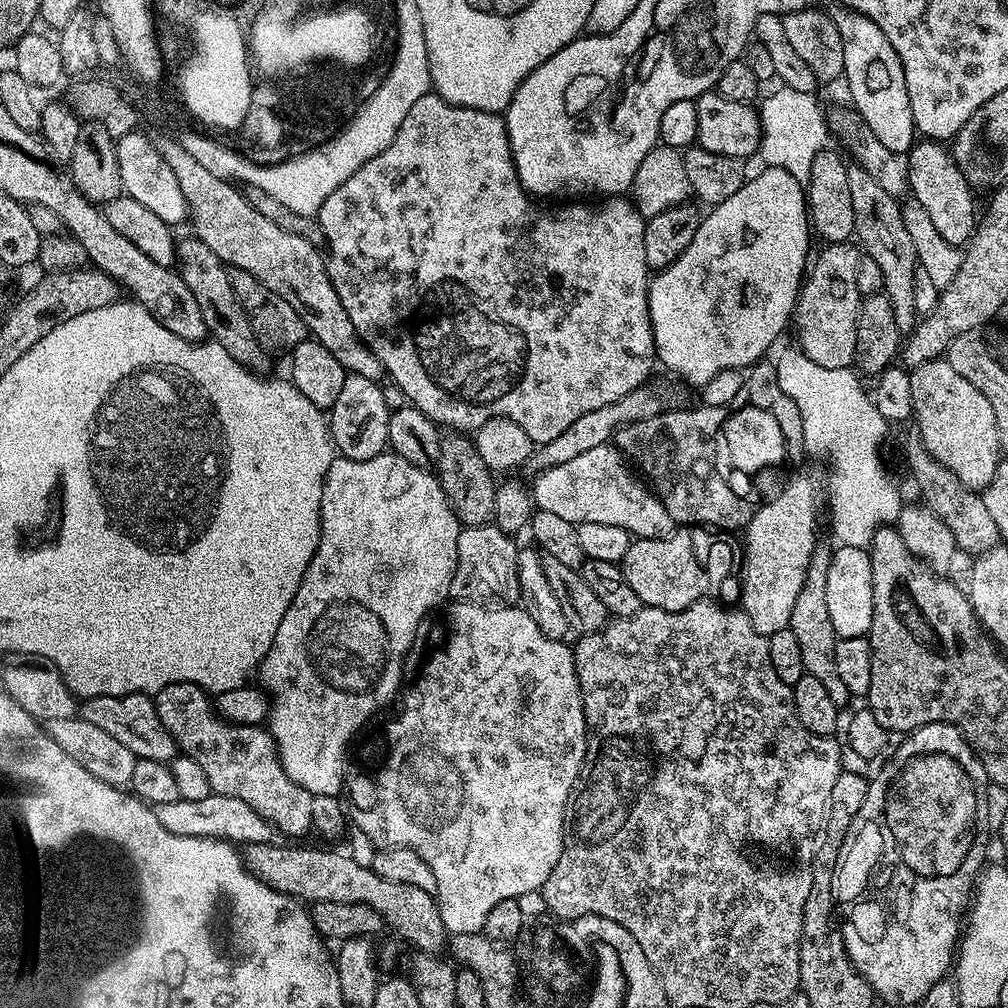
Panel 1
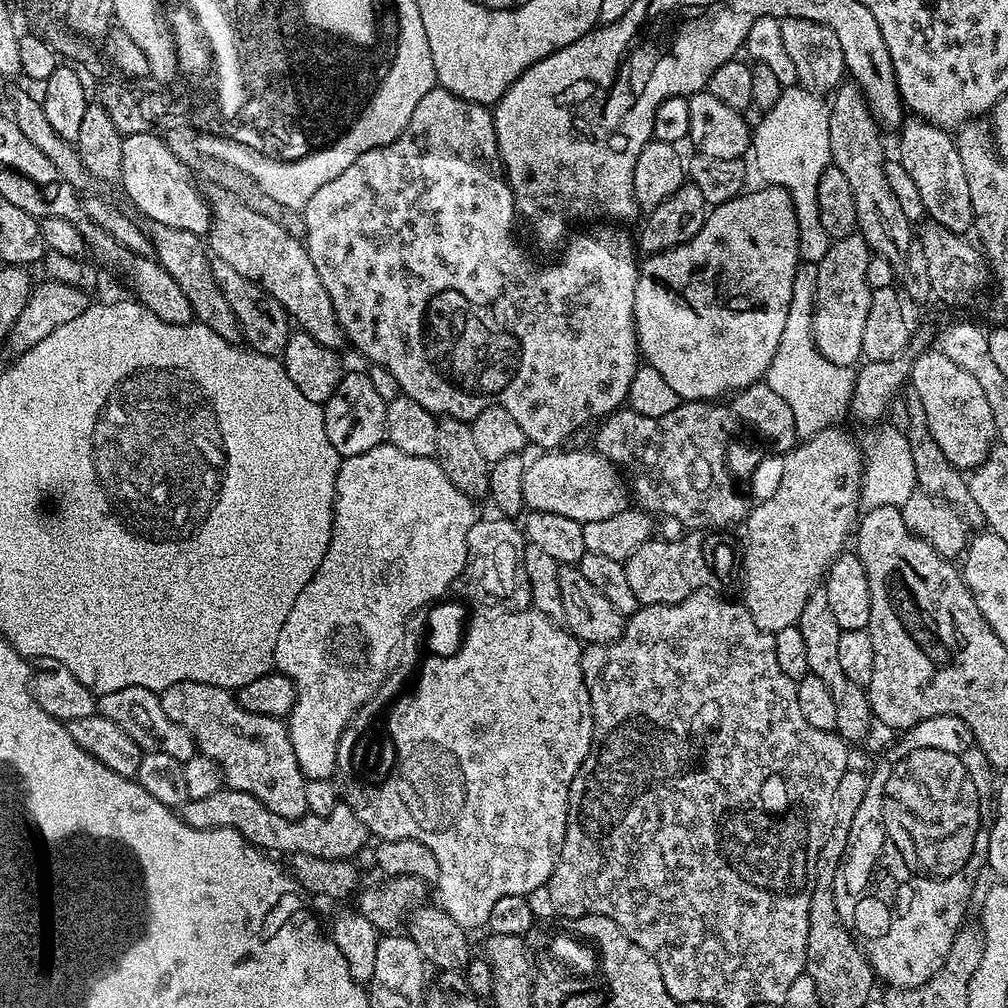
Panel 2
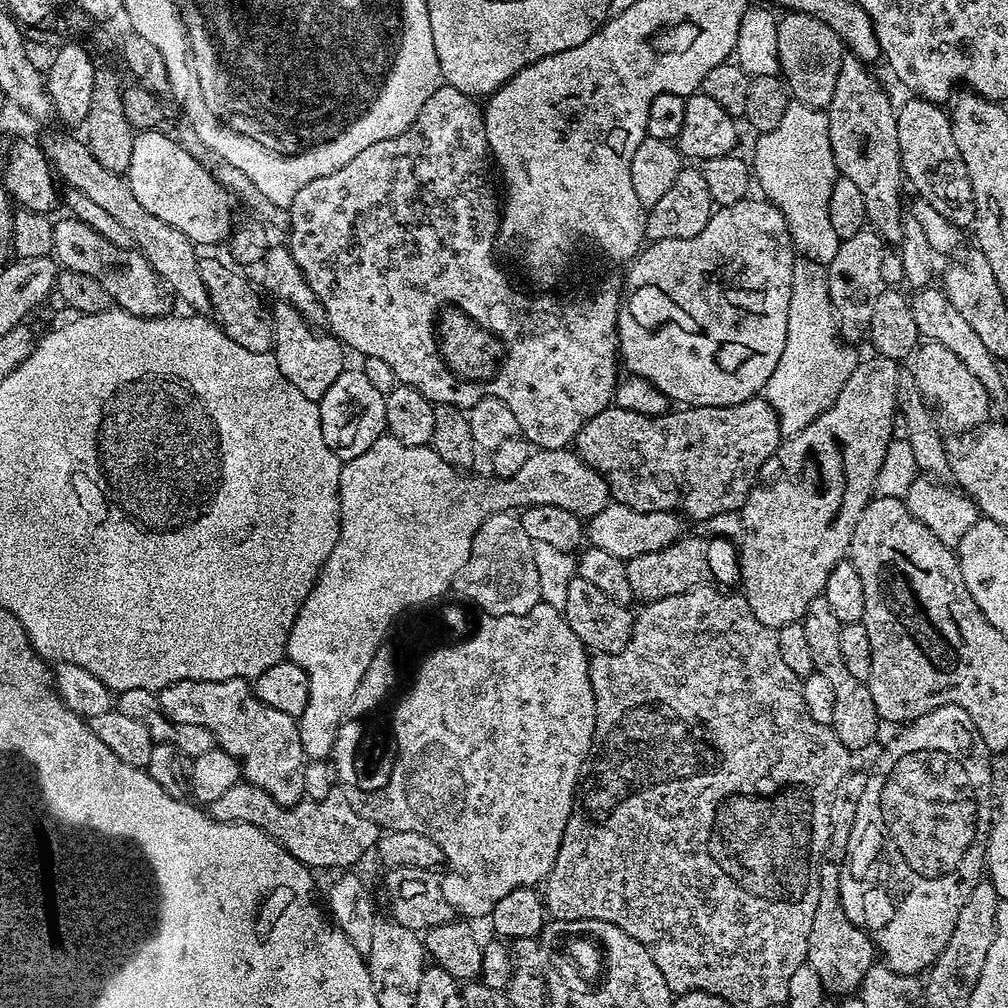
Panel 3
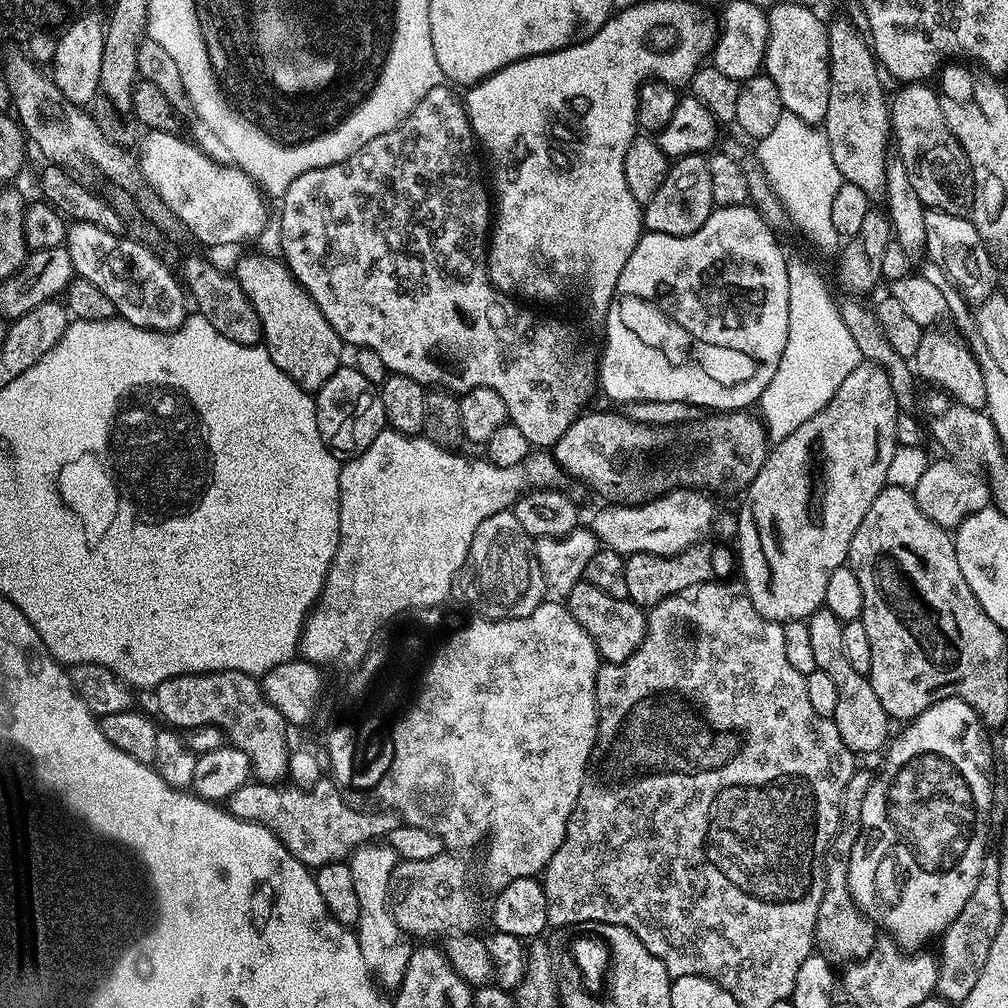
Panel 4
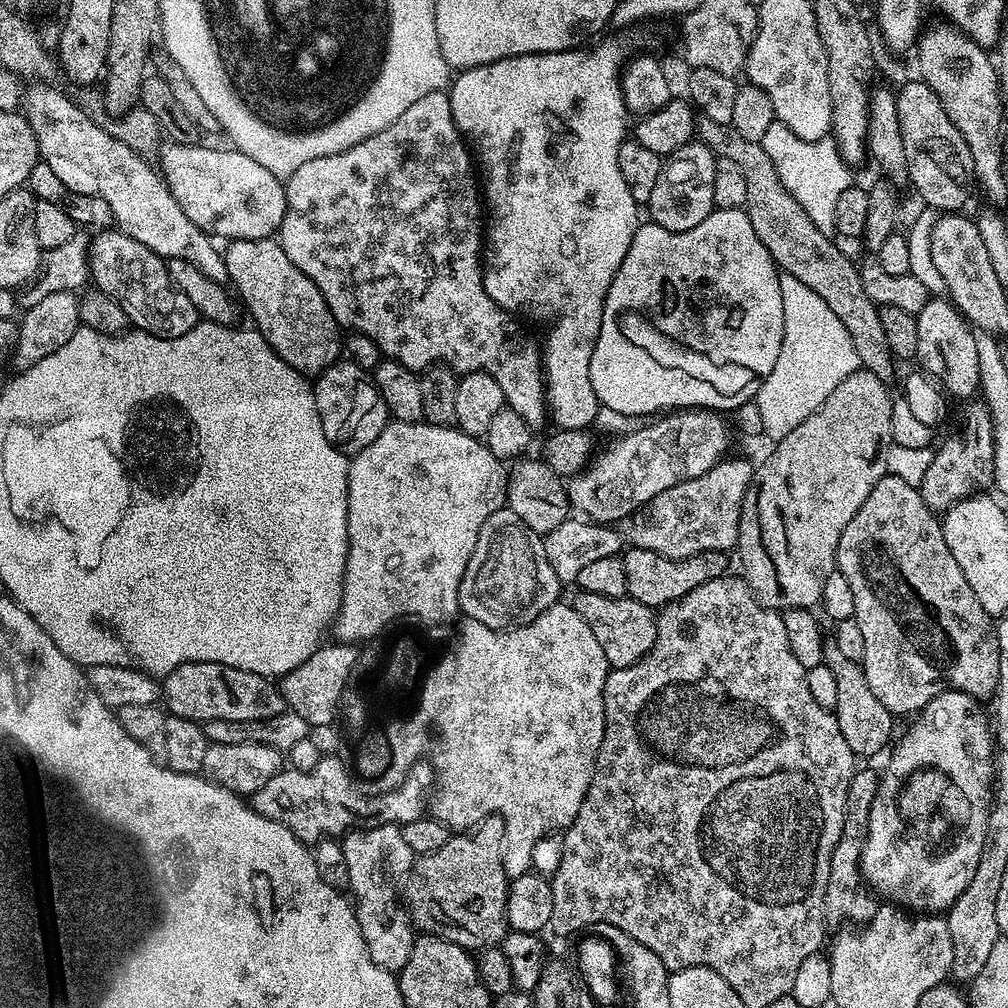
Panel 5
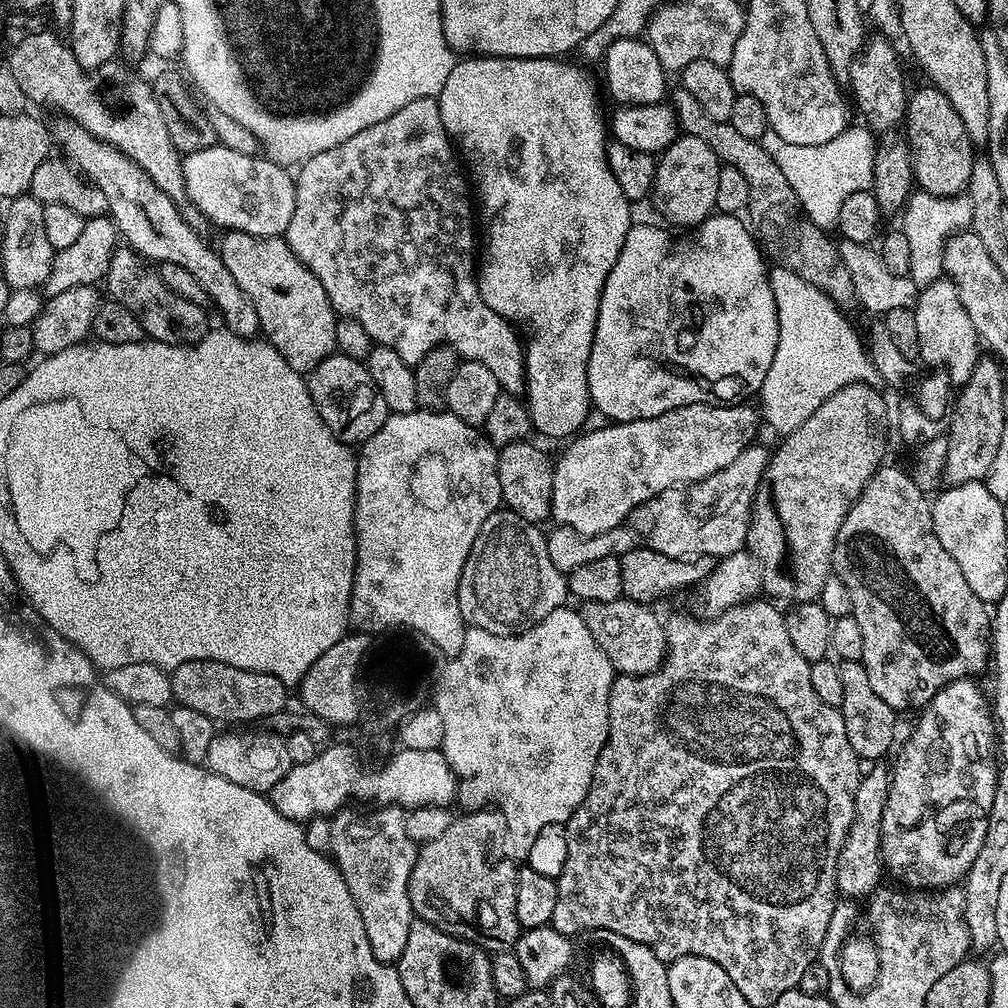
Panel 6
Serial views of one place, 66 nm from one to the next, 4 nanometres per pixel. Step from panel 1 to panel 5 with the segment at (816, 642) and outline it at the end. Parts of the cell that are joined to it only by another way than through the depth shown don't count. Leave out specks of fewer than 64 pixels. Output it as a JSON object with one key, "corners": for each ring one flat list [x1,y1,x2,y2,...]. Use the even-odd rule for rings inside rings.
{"corners":[[834,642,824,645,824,663,834,674,834,682,838,686,838,702,834,709,838,730,842,730,842,738,846,738,846,746,857,758,876,756,884,747,889,747,888,740,893,739,891,726,893,714,878,702,874,690,870,690,870,682,866,682,864,665,859,660,851,660,842,655,842,650],[888,744,888,745,887,745]]}

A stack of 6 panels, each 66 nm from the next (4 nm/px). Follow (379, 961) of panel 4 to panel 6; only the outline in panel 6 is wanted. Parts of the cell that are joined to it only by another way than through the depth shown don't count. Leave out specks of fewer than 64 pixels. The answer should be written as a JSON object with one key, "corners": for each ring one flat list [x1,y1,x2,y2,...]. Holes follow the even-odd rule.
{"corners":[[380,806,372,810,376,812,348,811,352,810,341,810,331,817,332,851,330,854,358,906,362,926,366,930,366,938,370,942,370,950,374,950,374,958,378,958,383,964,395,965,402,950,406,950,406,938,410,938,410,926,414,919,408,893,408,879,414,870,418,846,412,841,410,834,406,834,405,809]]}

